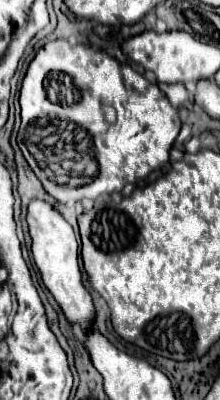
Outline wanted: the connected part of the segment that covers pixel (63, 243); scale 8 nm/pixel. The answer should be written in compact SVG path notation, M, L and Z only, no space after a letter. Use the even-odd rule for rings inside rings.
M32 199L28 203L26 223L32 237L32 255L40 269L44 285L50 289L50 293L54 295L54 299L58 301L70 323L78 325L82 331L90 329L94 305L90 293L82 285L82 273L78 267L78 243L72 225L62 217L62 213L54 205L48 205L42 199Z

